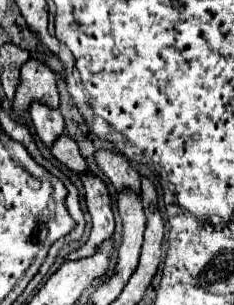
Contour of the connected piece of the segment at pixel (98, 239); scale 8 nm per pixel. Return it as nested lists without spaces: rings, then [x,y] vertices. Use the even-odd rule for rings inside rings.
[[[89,172],[85,176],[81,176],[81,180],[85,186],[87,212],[91,214],[91,234],[89,234],[89,240],[81,248],[67,254],[65,260],[79,260],[79,258],[91,256],[93,252],[97,252],[99,244],[103,244],[105,240],[111,238],[111,234],[115,230],[111,200],[109,200],[109,192],[107,192],[107,186],[103,184],[103,180]]]

